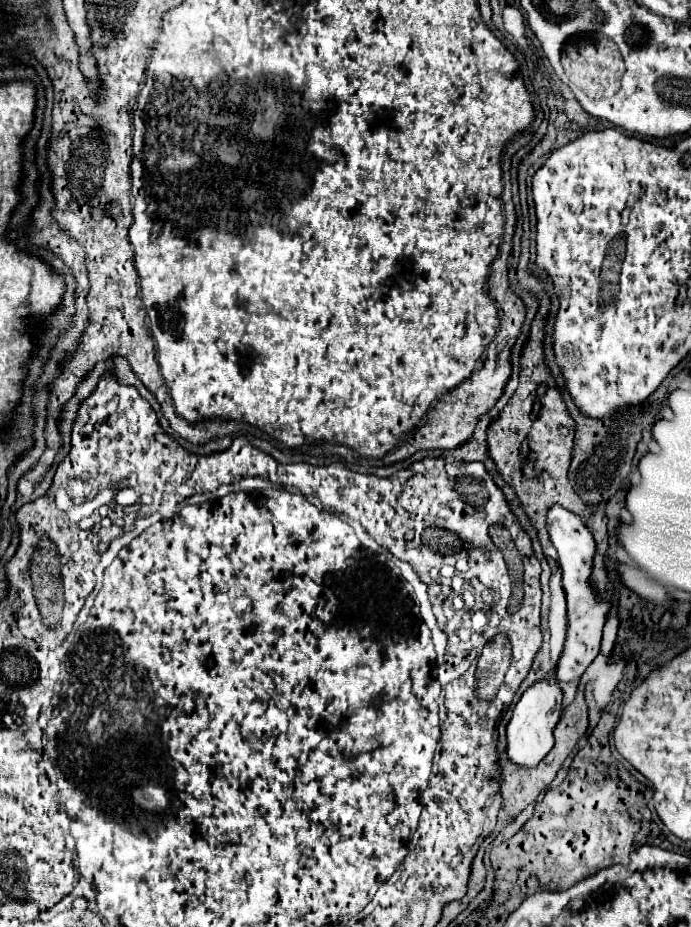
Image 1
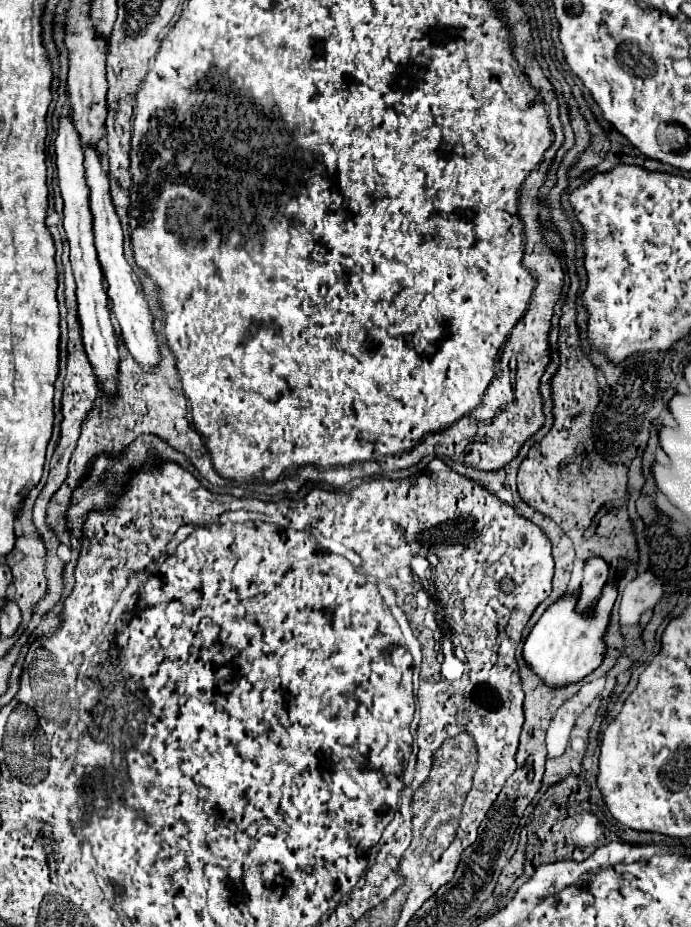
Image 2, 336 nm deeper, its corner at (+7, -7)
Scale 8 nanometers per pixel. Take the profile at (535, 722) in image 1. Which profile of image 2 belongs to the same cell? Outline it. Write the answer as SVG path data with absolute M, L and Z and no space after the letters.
M606 582L606 588L602 596L598 598L598 604L594 606L594 614L582 616L574 610L578 596L560 598L554 602L542 618L532 628L530 636L524 642L524 660L534 676L538 676L548 688L562 688L568 684L574 684L588 676L592 670L596 670L602 664L604 654L604 632L610 620L612 604L616 600L616 586Z

